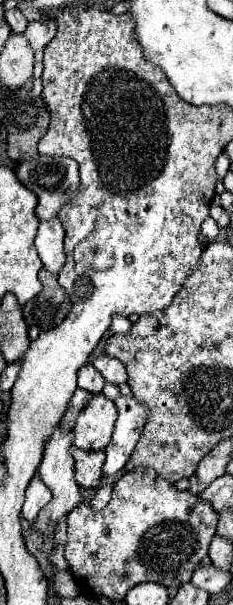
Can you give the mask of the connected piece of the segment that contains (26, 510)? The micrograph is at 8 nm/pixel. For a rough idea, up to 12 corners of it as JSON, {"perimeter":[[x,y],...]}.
{"perimeter":[[41,479],[25,491],[23,519],[33,523],[51,501],[51,491]]}

